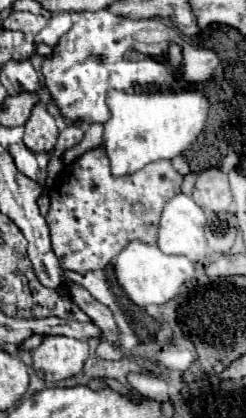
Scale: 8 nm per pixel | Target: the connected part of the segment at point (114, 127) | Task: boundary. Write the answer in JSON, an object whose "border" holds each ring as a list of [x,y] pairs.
{"border":[[[180,90],[180,92],[154,92],[154,94],[126,94],[126,92],[110,92],[108,94],[108,106],[110,106],[110,120],[104,124],[104,146],[106,146],[106,152],[108,152],[108,158],[110,158],[110,166],[112,166],[112,174],[114,176],[124,176],[124,174],[134,174],[138,170],[142,170],[146,164],[154,162],[154,160],[172,160],[174,156],[182,154],[196,138],[198,134],[204,130],[204,124],[206,124],[206,116],[208,116],[208,100],[206,96],[200,92],[200,90]]]}

